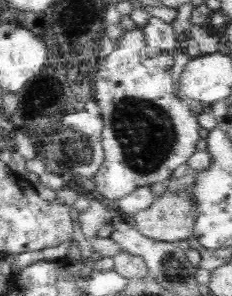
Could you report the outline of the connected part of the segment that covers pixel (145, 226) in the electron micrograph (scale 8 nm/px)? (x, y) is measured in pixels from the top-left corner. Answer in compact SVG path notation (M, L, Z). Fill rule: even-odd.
M194 184L190 185L190 187L186 187L186 189L182 189L182 191L178 191L178 193L169 193L166 191L163 195L156 196L156 199L150 204L150 207L137 213L131 218L131 221L134 222L142 235L154 239L155 241L166 241L168 243L181 243L186 241L188 237L193 235L193 227L199 214L197 203L191 198L193 196L193 191Z

